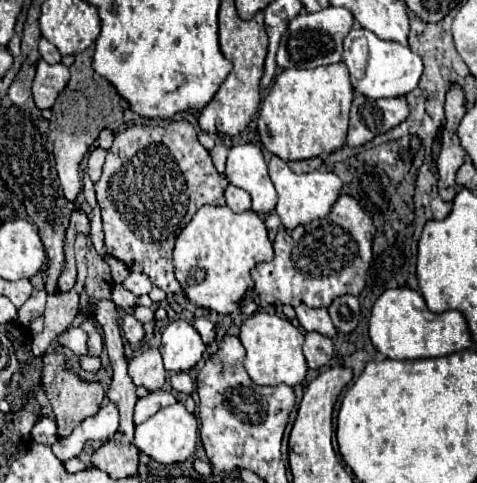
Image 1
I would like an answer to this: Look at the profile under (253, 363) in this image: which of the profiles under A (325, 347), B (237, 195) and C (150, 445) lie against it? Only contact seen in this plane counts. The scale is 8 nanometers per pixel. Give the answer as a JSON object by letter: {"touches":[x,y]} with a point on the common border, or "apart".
{"A":{"touches":[303,351]},"B":"apart","C":"apart"}

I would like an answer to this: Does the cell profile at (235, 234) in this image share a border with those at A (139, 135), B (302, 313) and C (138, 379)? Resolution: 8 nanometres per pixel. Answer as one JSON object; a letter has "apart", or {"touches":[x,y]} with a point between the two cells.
{"A":{"touches":[176,240]},"B":"apart","C":"apart"}

